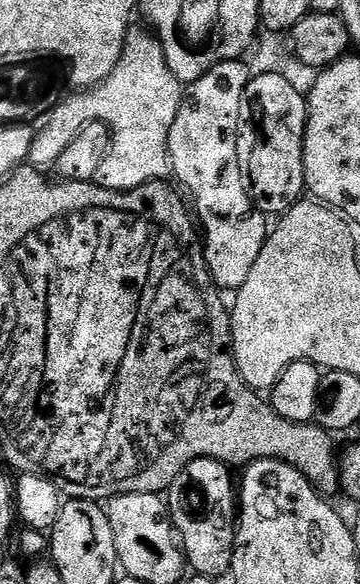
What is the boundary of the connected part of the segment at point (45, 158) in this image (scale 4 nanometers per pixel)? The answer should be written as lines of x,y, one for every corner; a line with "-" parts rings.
132,28
123,42
123,55
113,72
99,86
75,92
46,115
43,127
38,127
27,162
37,170
50,171
58,163
61,152
79,135
79,129
89,122
104,122
111,130
111,147
97,168
94,181
110,190
132,190
146,182
166,179
172,173
167,155
169,128
185,97
184,83
175,78
163,58
158,37

